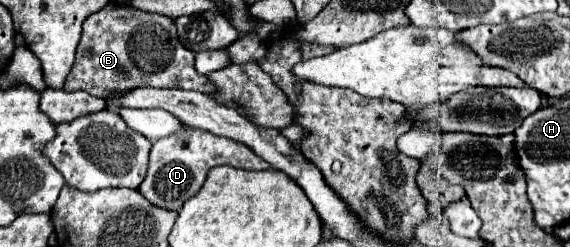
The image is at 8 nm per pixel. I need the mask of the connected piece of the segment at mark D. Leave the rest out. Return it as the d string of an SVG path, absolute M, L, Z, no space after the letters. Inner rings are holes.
M184 126L182 130L178 130L166 138L160 138L158 142L152 144L150 168L148 168L148 174L138 190L150 204L156 204L158 208L180 210L182 204L200 190L200 186L206 180L208 170L212 166L220 166L220 164L244 168L244 170L270 168L270 164L266 160L256 156L250 148L246 148L240 142L214 136L212 132L202 132L200 128Z

